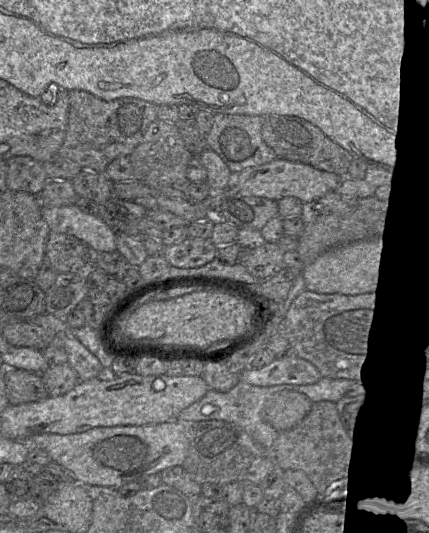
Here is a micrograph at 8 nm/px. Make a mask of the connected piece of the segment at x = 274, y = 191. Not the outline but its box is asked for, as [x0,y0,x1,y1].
[232,158,345,203]

